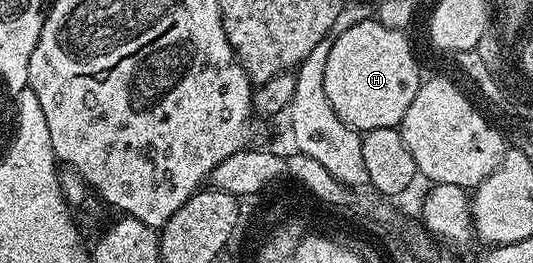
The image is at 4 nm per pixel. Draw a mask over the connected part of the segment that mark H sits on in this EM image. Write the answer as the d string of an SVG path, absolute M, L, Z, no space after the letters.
M370 18L343 30L343 34L332 37L333 45L327 54L327 70L324 71L324 90L327 100L341 116L341 121L350 128L364 134L380 128L397 128L411 98L421 89L423 75L417 60L413 57L413 48L409 45L406 33L399 28L388 28L377 18Z

